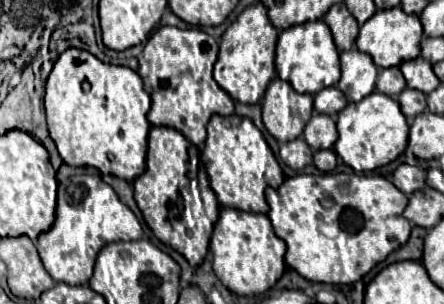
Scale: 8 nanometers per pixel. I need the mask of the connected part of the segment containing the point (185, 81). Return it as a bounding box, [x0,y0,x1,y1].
[138,26,234,146]

